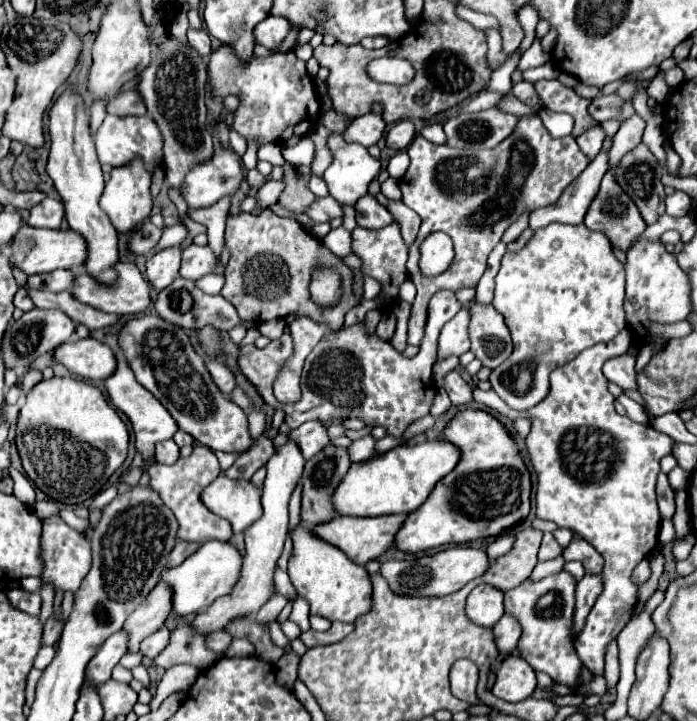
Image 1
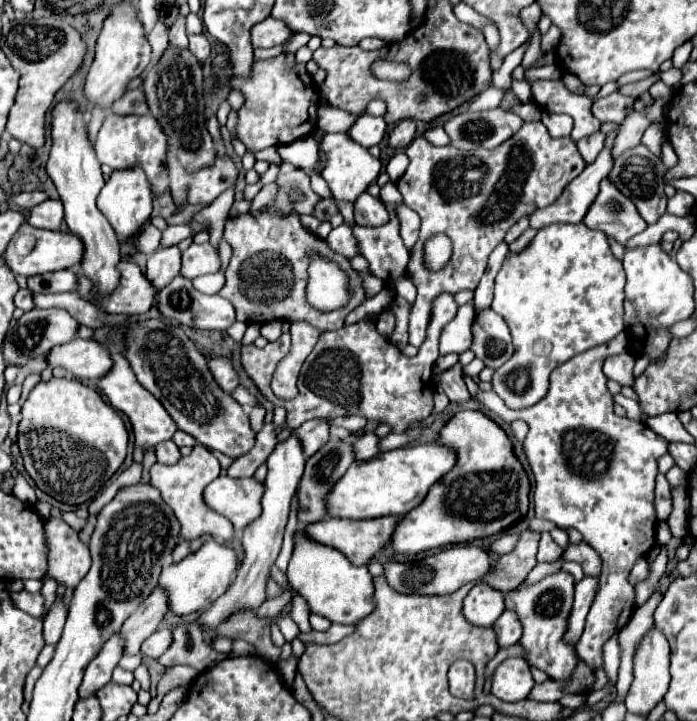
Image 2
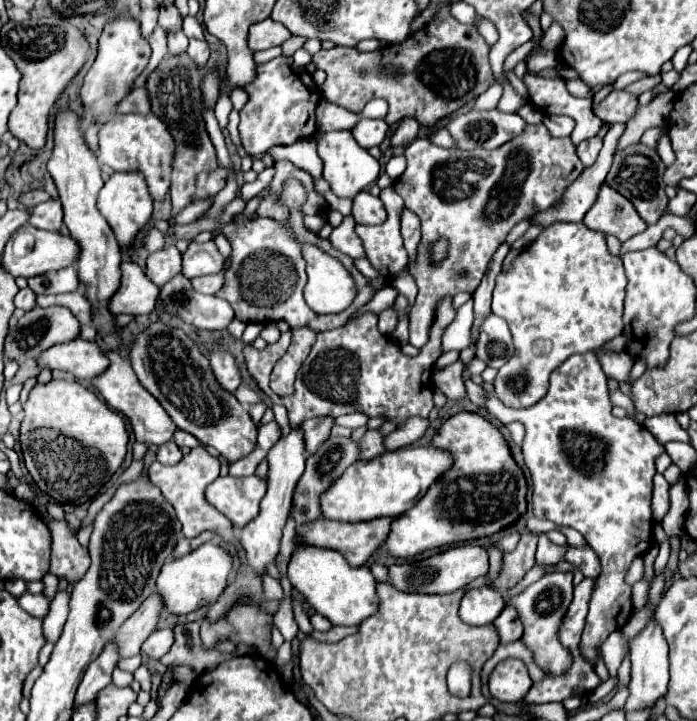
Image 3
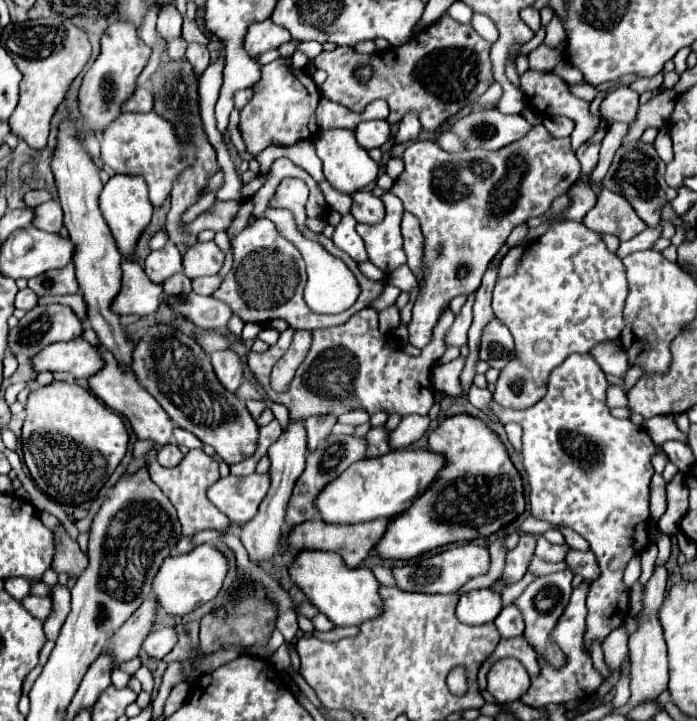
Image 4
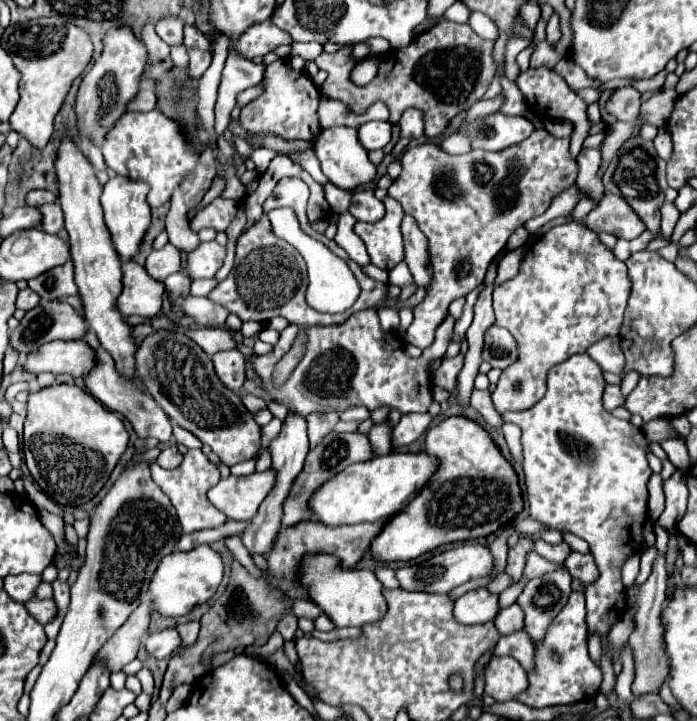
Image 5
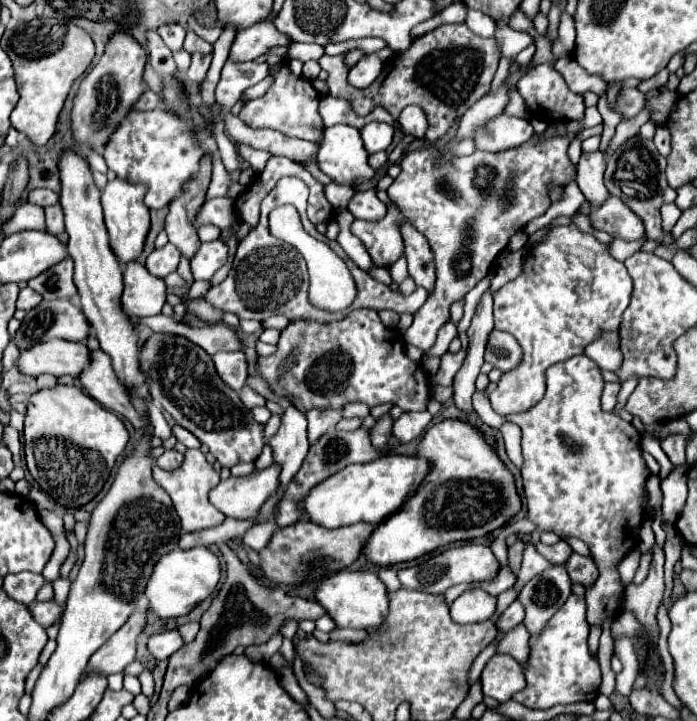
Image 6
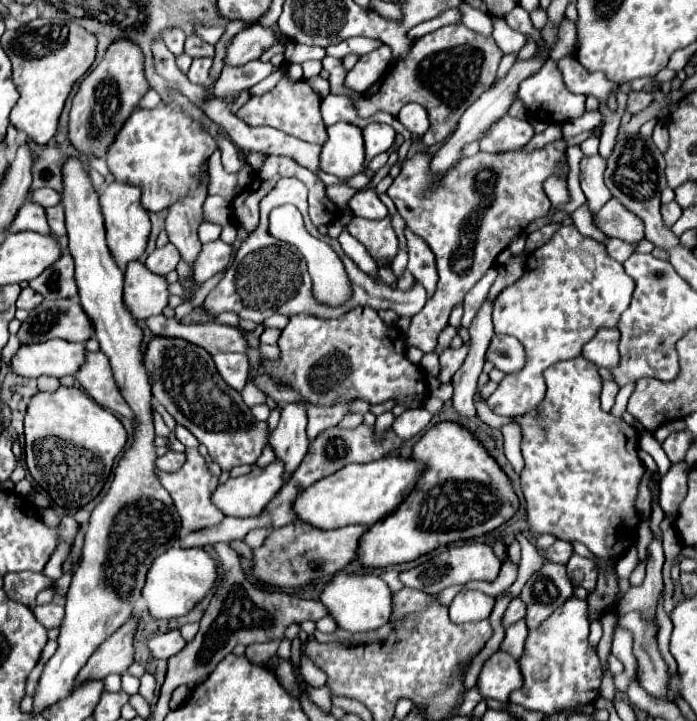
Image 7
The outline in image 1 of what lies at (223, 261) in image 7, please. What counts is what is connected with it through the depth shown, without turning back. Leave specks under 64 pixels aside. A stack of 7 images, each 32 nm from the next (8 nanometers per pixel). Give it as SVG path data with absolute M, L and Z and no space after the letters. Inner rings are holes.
M190 244L184 252L182 252L182 268L180 268L180 276L188 278L188 280L198 280L210 272L214 272L214 268L218 266L218 258L212 252L212 248L206 246L196 246Z

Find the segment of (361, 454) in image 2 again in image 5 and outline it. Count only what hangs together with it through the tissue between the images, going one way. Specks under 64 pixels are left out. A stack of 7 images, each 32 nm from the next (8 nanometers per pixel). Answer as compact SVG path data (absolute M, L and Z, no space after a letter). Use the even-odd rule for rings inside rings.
M384 420L384 422L380 422L380 424L374 424L372 430L368 432L372 450L374 450L376 456L380 456L380 454L388 454L388 452L392 450L392 444L390 444L392 436L390 436L390 432L392 432L392 428L390 428L388 420Z

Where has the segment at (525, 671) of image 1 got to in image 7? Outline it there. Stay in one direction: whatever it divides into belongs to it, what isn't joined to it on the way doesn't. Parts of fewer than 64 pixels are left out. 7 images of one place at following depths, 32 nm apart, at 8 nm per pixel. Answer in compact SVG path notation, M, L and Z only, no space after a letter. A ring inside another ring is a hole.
M498 650L494 652L484 664L478 674L478 692L484 698L494 698L500 702L508 702L508 696L512 690L520 688L522 676L516 660L504 652Z

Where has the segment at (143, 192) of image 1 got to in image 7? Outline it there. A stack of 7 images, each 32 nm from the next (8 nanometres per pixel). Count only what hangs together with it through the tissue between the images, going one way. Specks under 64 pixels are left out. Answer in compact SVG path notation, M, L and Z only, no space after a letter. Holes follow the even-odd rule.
M110 184L100 196L100 206L104 214L104 224L106 224L106 240L112 258L116 260L120 270L126 270L126 264L132 260L138 260L148 244L150 236L150 218L140 208L140 188L124 186L124 184Z

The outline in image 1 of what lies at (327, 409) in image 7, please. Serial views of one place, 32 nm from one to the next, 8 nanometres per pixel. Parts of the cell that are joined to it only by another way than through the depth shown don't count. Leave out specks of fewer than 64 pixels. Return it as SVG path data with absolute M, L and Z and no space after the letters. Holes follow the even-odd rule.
M320 420L304 422L300 428L290 430L288 438L292 438L300 446L306 460L310 460L316 452L320 452L330 442L326 426Z

